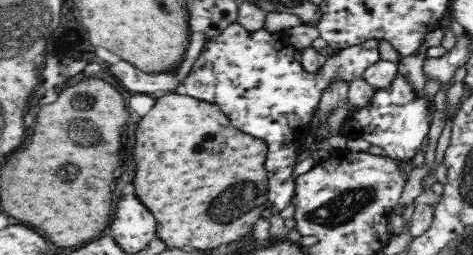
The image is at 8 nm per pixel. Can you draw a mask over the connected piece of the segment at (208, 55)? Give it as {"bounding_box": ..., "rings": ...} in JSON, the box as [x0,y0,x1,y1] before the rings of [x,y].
{"bounding_box":[184,24,380,217],"rings":[[[230,24],[216,40],[204,44],[201,53],[192,66],[192,72],[188,74],[184,86],[188,96],[206,100],[216,104],[222,112],[231,120],[232,126],[255,136],[257,139],[264,139],[268,145],[265,169],[268,171],[268,188],[266,199],[274,204],[271,211],[264,209],[263,216],[270,217],[278,210],[284,210],[291,203],[295,193],[295,185],[292,181],[292,168],[300,148],[304,146],[312,126],[310,118],[312,112],[319,106],[321,94],[332,79],[350,80],[363,76],[363,72],[372,63],[378,62],[380,58],[380,39],[371,39],[356,46],[348,46],[328,56],[324,66],[315,74],[308,73],[302,68],[300,60],[296,60],[294,52],[296,48],[290,43],[289,34],[285,31],[270,33],[262,28],[257,32],[248,34],[240,24]]]}

